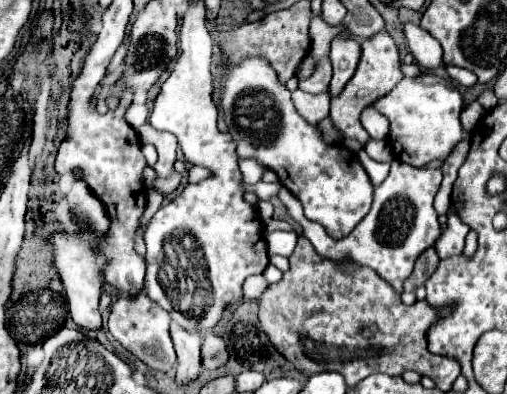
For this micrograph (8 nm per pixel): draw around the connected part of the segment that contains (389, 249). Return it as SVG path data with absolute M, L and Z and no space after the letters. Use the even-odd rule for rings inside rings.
M399 160L391 162L391 172L381 186L375 188L373 206L369 214L361 220L361 224L345 238L333 240L325 228L317 222L311 222L303 216L303 208L299 200L287 190L281 188L279 200L287 206L289 214L301 224L303 236L315 246L315 250L331 260L351 258L361 266L373 268L383 280L387 280L397 292L403 292L403 280L411 274L415 258L441 234L441 226L437 220L437 212L433 208L433 198L441 184L441 170L439 168L415 168L403 164Z

